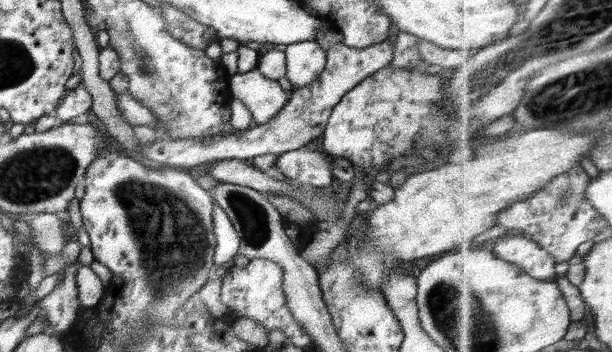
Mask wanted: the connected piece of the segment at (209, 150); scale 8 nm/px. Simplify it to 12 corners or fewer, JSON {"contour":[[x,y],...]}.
{"contour":[[388,40],[342,41],[309,86],[262,125],[208,139],[161,137],[138,152],[175,169],[283,154],[319,138],[333,107],[389,66]]}

